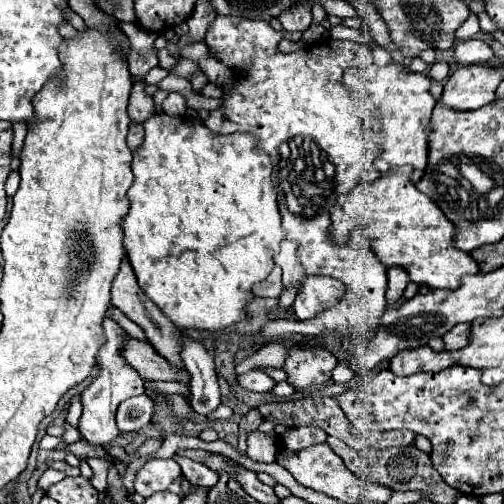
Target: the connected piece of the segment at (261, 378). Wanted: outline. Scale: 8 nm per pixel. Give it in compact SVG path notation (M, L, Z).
M251 370L237 376L237 384L243 390L251 390L251 392L269 392L271 386L275 386L275 382L261 370Z

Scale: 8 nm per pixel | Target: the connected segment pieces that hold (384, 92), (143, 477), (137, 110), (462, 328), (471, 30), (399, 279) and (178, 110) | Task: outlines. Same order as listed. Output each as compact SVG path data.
M391 62L385 68L351 68L343 76L343 82L353 98L355 114L363 122L363 140L379 146L379 154L371 166L375 161L375 168L381 174L387 174L395 166L411 164L415 168L413 184L417 184L427 168L431 112L435 106L435 98L429 94L431 78L425 74L405 72L401 70L401 64Z
M149 460L135 478L135 492L143 498L151 496L153 492L167 490L169 484L181 476L181 468L173 460Z
M135 82L129 98L129 118L131 122L145 122L149 116L155 114L155 102L151 96L145 94L145 84Z
M457 324L455 328L451 328L445 336L443 336L443 344L445 344L445 350L459 350L463 346L467 346L469 342L469 332L471 332L471 326L469 324Z
M471 14L471 16L465 20L465 24L457 30L457 40L469 40L469 38L473 38L479 30L481 30L481 28L479 28L479 18L477 18L475 14Z
M389 268L387 270L387 302L389 304L395 304L401 296L403 296L403 290L405 290L405 286L407 286L407 282L409 282L409 276L407 276L407 272L403 272L401 268Z
M169 92L169 96L163 100L163 112L173 116L183 116L187 112L187 104L183 102L183 96L177 92Z

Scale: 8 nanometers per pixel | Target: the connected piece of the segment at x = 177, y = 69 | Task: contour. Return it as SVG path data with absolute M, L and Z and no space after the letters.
M180 58L179 60L179 63L169 73L177 74L177 76L183 76L183 78L191 80L191 74L193 74L195 70L199 70L199 66L191 60L184 58Z

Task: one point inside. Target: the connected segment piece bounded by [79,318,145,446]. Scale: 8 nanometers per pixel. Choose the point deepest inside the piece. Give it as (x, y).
(116, 381)

